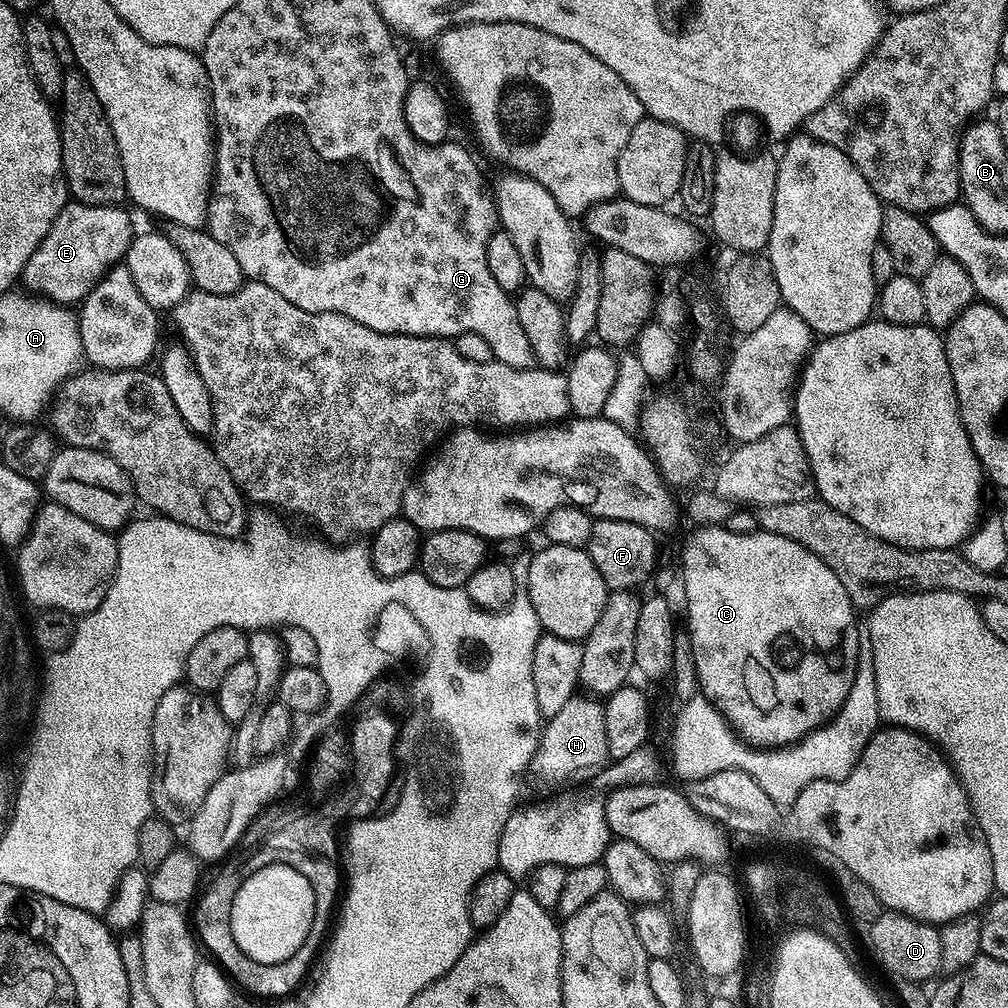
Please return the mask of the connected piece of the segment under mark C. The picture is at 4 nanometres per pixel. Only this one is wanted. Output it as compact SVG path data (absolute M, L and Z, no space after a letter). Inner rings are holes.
M724 526L697 527L695 531L696 533L689 538L688 545L684 548L682 569L685 574L688 599L686 631L692 637L692 653L694 666L698 670L700 692L715 704L733 729L751 745L779 747L795 744L797 740L811 734L815 728L827 724L846 702L850 694L850 686L854 686L860 641L860 628L858 623L856 624L857 609L853 607L850 595L846 594L845 587L830 566L805 546L800 546L790 538L763 530L750 534L734 534Z

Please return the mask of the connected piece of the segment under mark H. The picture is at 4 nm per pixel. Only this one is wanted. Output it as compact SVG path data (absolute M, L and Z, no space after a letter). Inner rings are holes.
M577 694L570 702L566 702L566 706L562 706L562 710L558 710L558 714L547 717L540 734L540 744L528 764L528 772L538 783L556 790L561 786L587 781L587 776L598 775L609 764L603 703Z

